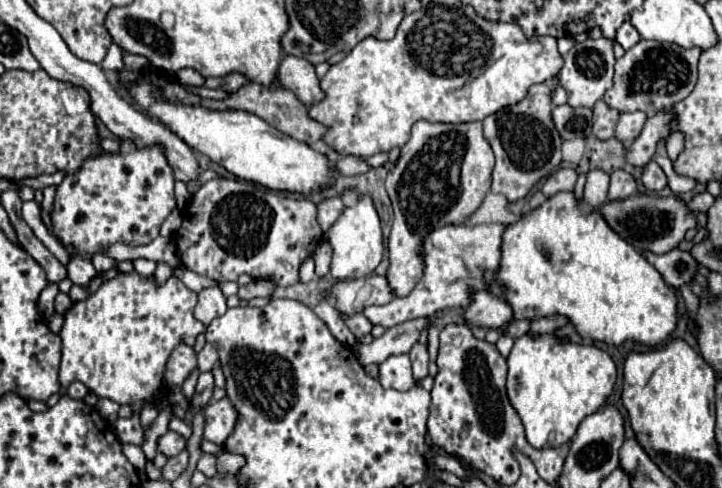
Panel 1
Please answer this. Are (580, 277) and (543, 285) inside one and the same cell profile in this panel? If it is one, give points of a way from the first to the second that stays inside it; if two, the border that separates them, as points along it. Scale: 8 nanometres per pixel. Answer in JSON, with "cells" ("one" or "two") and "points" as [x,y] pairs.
{"cells":"one","points":[[563,279],[553,279],[545,287]]}

